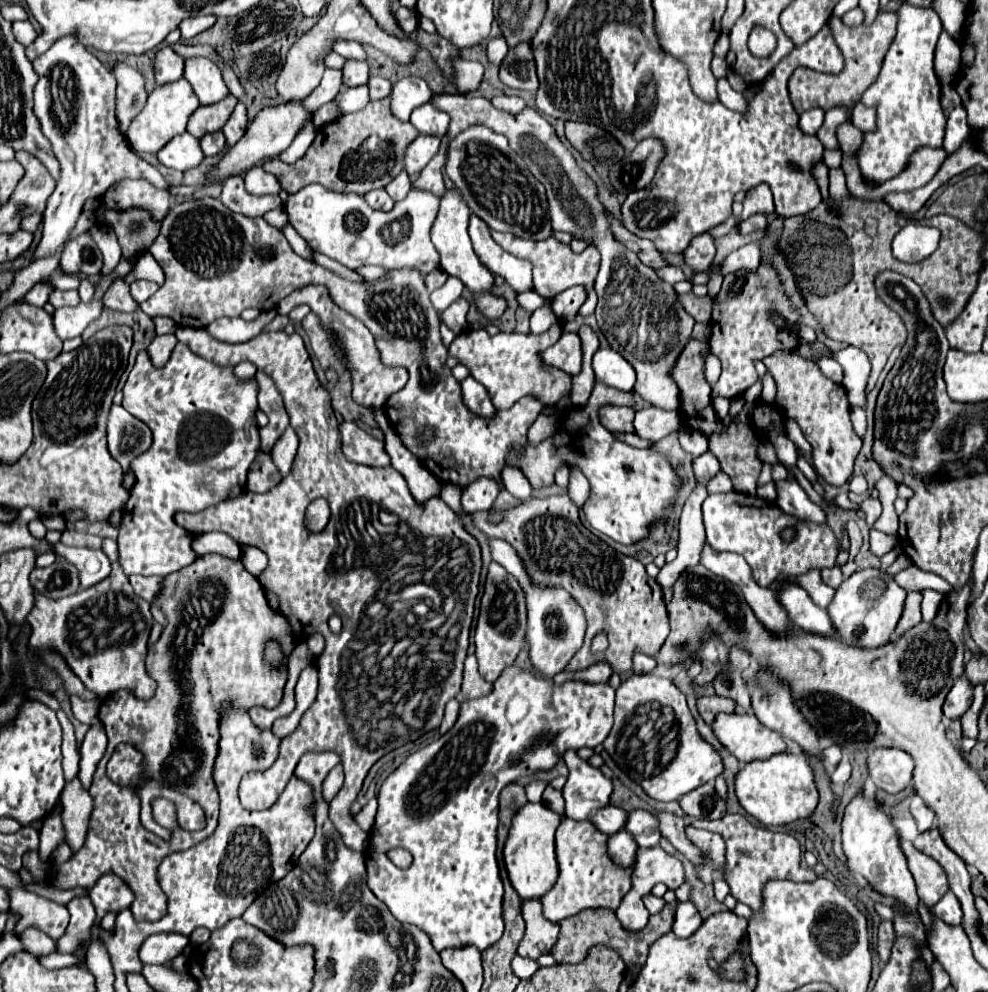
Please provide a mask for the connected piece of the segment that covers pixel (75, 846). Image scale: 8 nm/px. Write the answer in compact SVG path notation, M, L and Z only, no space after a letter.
M78 776L66 782L60 796L60 804L64 810L62 818L66 828L66 842L74 852L78 852L86 840L90 814L94 810L94 800L90 792L80 784Z

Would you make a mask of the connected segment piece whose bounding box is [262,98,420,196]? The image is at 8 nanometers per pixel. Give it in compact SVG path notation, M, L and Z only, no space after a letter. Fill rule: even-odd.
M390 98L370 102L364 110L342 114L334 122L316 130L316 138L306 156L296 164L284 164L278 158L266 160L264 170L280 178L288 194L296 194L308 184L322 184L334 192L368 194L376 188L386 188L404 170L404 152L418 138L418 130L410 122L398 120L390 112Z

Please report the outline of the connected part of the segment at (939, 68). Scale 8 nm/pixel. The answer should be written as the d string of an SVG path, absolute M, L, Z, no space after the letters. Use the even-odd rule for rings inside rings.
M942 30L938 38L938 46L934 52L934 72L942 84L954 84L956 74L960 70L960 46L952 40L952 36Z

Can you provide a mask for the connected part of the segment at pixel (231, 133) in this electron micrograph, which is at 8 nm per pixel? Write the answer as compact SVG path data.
M238 102L234 112L232 112L232 118L226 122L226 126L222 128L222 132L226 134L228 138L228 146L234 146L246 132L246 126L248 126L248 116L246 116L246 106L244 102Z

